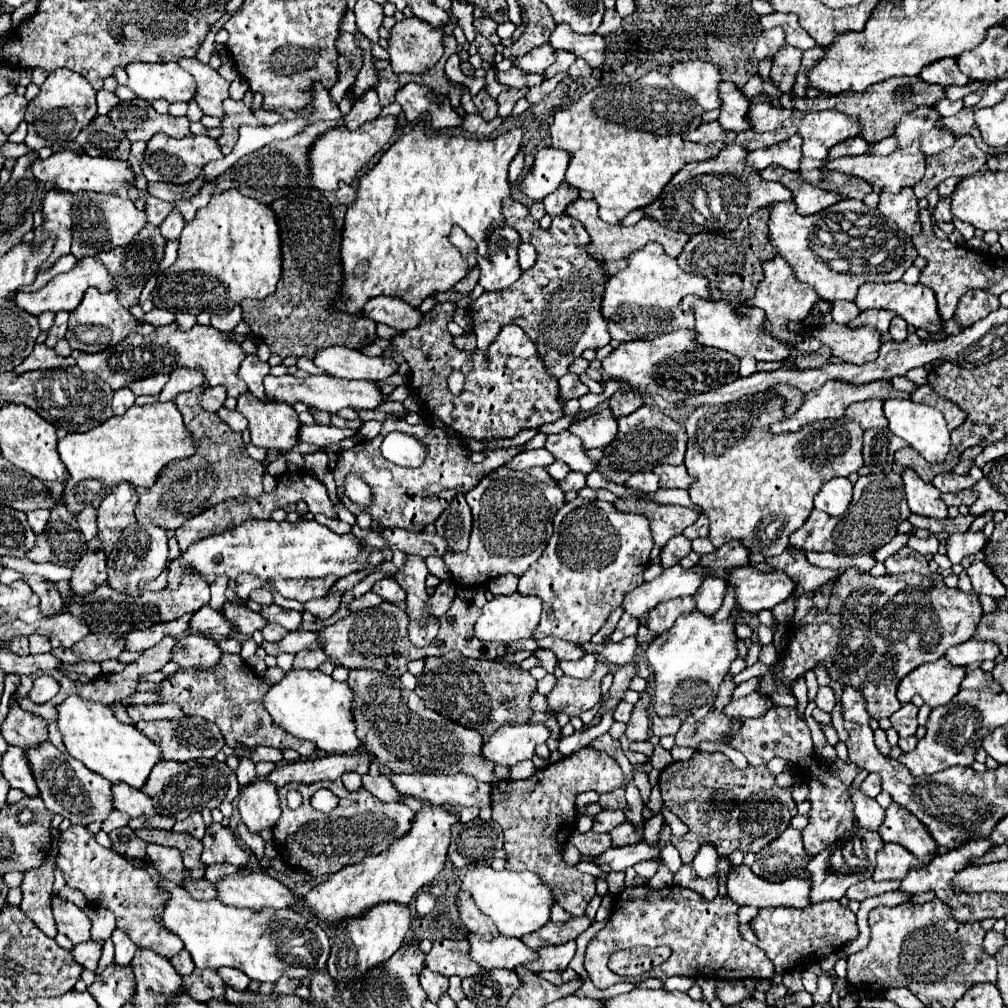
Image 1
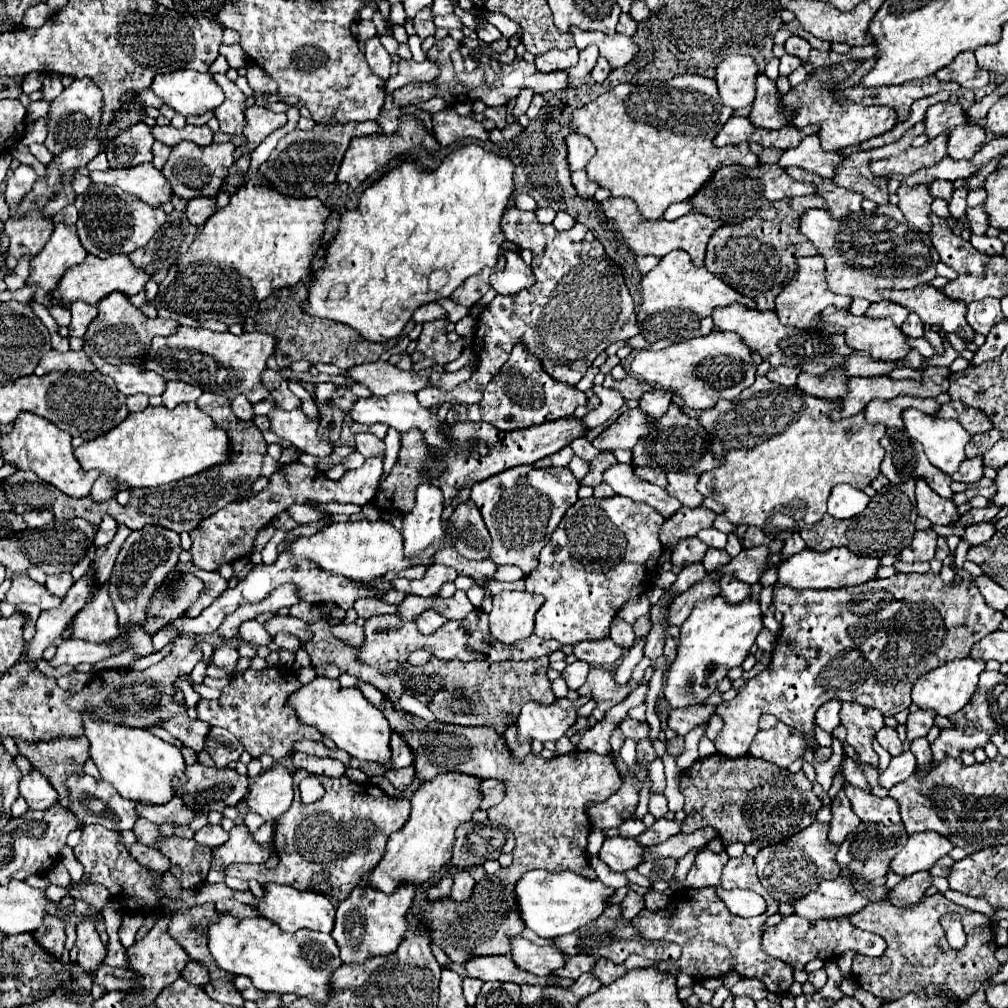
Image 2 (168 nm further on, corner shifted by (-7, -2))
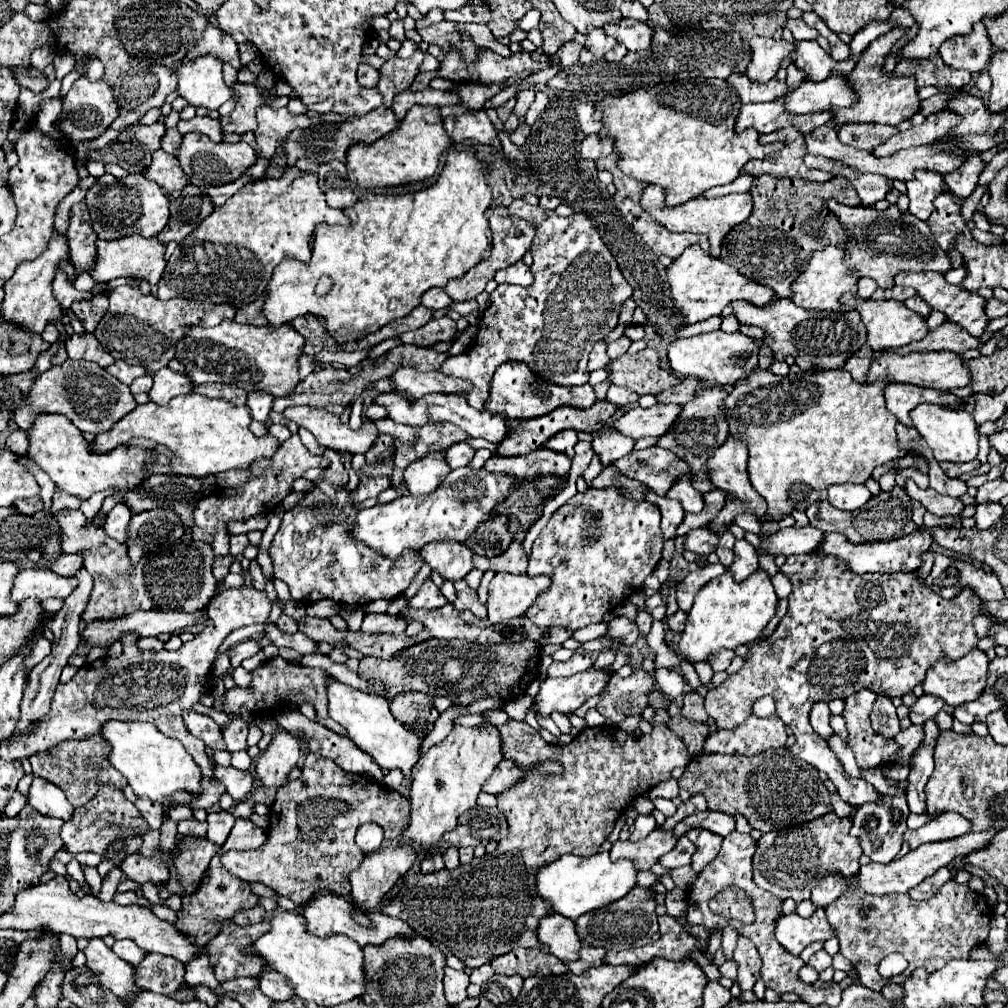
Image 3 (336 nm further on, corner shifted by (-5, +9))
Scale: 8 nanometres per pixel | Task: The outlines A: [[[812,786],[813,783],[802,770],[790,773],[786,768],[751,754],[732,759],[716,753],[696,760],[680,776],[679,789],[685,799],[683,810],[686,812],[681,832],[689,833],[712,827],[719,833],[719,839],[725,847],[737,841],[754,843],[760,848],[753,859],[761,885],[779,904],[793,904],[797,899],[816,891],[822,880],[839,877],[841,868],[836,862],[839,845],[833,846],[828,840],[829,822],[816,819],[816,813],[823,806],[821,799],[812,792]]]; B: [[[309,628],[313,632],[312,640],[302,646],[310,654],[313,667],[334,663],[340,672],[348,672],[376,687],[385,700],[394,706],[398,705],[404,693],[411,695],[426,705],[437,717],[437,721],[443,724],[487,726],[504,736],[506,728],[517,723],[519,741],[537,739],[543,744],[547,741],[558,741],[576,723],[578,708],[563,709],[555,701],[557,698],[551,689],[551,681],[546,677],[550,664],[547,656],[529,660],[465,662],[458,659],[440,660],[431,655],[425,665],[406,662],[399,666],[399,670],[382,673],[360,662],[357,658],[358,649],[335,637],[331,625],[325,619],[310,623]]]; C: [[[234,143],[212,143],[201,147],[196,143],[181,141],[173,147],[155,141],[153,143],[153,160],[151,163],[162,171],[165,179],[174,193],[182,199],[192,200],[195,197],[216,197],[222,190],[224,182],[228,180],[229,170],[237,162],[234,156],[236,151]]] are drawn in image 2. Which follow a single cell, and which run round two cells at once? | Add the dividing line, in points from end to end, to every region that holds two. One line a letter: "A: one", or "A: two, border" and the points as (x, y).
A: two, border (817, 820), (797, 831), (782, 843), (760, 848)
B: two, border (554, 700), (548, 703), (536, 700), (528, 701), (520, 709), (516, 717), (517, 722)
C: two, border (172, 147), (167, 158), (161, 169)

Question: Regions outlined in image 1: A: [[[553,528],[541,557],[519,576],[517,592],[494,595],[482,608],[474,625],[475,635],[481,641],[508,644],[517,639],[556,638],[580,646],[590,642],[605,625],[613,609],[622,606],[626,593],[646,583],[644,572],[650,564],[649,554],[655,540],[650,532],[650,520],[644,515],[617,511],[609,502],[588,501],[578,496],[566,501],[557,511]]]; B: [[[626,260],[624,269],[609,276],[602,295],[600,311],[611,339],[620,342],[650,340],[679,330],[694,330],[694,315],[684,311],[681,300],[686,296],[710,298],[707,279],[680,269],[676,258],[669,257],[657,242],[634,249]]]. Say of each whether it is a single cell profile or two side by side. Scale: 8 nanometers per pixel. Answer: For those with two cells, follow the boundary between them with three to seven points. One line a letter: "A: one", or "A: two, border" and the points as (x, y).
A: two, border (517, 592), (525, 595), (536, 595), (540, 599), (541, 612), (532, 637)
B: one

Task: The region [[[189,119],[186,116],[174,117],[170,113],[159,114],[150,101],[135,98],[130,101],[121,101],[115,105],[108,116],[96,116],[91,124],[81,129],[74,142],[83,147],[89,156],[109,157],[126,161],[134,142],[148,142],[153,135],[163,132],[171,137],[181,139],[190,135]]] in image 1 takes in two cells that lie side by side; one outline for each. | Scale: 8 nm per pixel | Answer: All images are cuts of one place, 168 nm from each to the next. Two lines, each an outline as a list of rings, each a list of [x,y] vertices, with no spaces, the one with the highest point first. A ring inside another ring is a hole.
[[[145,99],[121,101],[109,111],[108,117],[132,144],[148,142],[153,135],[160,132],[179,139],[190,135],[188,117],[174,117],[170,113],[160,115],[150,101]]]
[[[96,116],[91,124],[81,129],[74,140],[89,156],[109,157],[126,161],[131,144],[128,137],[110,122],[108,116]]]

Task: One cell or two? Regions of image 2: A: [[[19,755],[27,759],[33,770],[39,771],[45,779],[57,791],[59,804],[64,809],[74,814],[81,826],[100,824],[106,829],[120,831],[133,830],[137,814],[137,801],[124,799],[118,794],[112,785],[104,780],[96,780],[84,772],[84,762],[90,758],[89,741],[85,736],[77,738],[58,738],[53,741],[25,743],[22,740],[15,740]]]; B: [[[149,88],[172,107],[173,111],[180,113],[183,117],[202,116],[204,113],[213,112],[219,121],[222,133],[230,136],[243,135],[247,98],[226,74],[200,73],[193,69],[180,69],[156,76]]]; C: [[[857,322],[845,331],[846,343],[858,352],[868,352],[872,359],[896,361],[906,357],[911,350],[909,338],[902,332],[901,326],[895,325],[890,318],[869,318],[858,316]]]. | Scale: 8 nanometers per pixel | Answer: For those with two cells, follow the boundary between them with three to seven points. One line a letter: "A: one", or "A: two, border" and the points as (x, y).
A: two, border (84, 774), (72, 774), (65, 781), (68, 790), (69, 809)
B: two, border (213, 74), (212, 76), (223, 91), (224, 96), (222, 102), (213, 112)
C: one

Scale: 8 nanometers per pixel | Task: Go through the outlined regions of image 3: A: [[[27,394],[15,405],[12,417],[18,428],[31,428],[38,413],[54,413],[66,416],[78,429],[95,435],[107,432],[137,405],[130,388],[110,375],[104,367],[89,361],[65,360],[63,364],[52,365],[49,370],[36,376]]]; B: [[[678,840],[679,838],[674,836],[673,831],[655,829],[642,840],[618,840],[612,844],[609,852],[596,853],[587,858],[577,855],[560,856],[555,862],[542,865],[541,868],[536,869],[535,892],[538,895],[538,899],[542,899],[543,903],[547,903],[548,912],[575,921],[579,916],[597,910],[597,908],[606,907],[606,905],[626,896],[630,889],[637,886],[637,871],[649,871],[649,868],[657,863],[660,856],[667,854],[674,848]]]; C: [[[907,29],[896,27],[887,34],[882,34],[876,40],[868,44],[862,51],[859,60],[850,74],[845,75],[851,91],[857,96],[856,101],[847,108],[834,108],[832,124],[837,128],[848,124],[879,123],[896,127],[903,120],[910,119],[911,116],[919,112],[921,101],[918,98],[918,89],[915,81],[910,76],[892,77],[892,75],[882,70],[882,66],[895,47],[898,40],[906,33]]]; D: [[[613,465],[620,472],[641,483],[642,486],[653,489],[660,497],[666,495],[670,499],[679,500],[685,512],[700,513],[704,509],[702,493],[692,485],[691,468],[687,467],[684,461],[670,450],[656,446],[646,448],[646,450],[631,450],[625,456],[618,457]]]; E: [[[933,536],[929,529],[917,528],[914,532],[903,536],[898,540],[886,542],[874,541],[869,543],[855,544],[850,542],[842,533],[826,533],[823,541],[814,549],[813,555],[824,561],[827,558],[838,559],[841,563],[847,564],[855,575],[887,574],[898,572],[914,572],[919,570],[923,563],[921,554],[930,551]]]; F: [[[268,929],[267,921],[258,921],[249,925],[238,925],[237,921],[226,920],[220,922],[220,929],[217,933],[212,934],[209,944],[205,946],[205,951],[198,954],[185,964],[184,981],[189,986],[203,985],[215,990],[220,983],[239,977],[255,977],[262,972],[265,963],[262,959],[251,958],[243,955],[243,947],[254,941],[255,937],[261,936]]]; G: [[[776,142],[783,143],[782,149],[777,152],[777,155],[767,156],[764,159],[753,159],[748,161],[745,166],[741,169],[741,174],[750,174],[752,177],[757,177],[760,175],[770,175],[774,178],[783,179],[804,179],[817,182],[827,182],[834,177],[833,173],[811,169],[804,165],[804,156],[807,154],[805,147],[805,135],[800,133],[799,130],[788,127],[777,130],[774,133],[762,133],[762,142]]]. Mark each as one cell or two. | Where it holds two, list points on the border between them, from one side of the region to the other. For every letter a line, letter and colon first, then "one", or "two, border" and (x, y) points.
A: one
B: two, border (609, 852), (608, 854), (613, 860), (627, 859), (637, 870)
C: one
D: two, border (689, 474), (681, 474), (671, 484), (665, 494)
E: one
F: two, border (204, 951), (213, 975), (221, 982)
G: one

